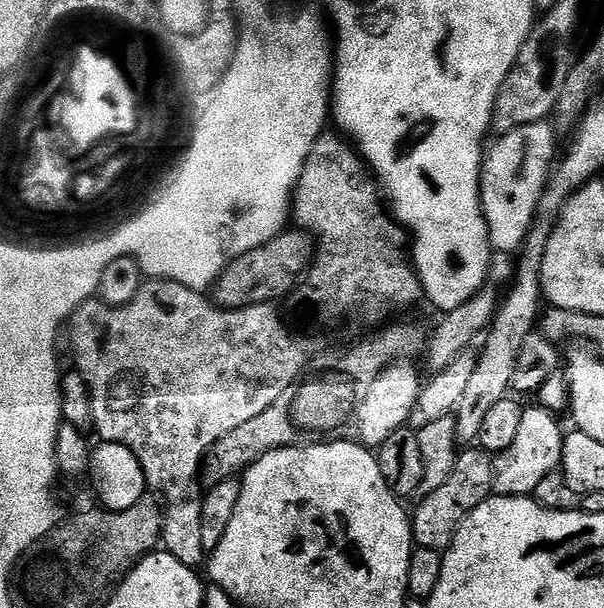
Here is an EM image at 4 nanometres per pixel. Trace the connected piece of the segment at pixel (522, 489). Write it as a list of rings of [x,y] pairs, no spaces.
[[[542,405],[528,406],[521,417],[517,437],[509,449],[498,452],[495,460],[495,495],[534,496],[537,485],[545,477],[560,470],[563,461],[565,430],[558,423],[556,412]]]

